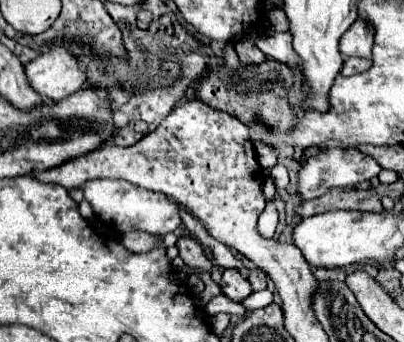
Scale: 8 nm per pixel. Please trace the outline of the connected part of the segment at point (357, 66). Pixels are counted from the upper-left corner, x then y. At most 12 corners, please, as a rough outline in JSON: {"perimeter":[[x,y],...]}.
{"perimeter":[[348,57],[342,75],[362,73],[370,67],[370,59]]}

